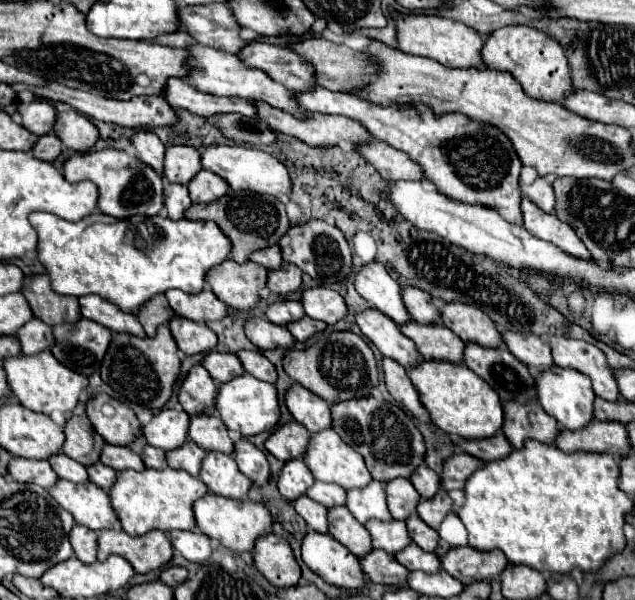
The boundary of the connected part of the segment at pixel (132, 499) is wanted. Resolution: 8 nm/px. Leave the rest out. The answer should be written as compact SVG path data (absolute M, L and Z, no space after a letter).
M144 469L144 471L118 471L116 481L110 487L110 503L112 509L122 525L122 529L138 537L142 533L148 533L150 529L160 531L172 531L172 529L186 529L192 531L196 527L194 513L192 513L192 501L200 499L208 489L202 485L200 479L184 473L182 469Z

